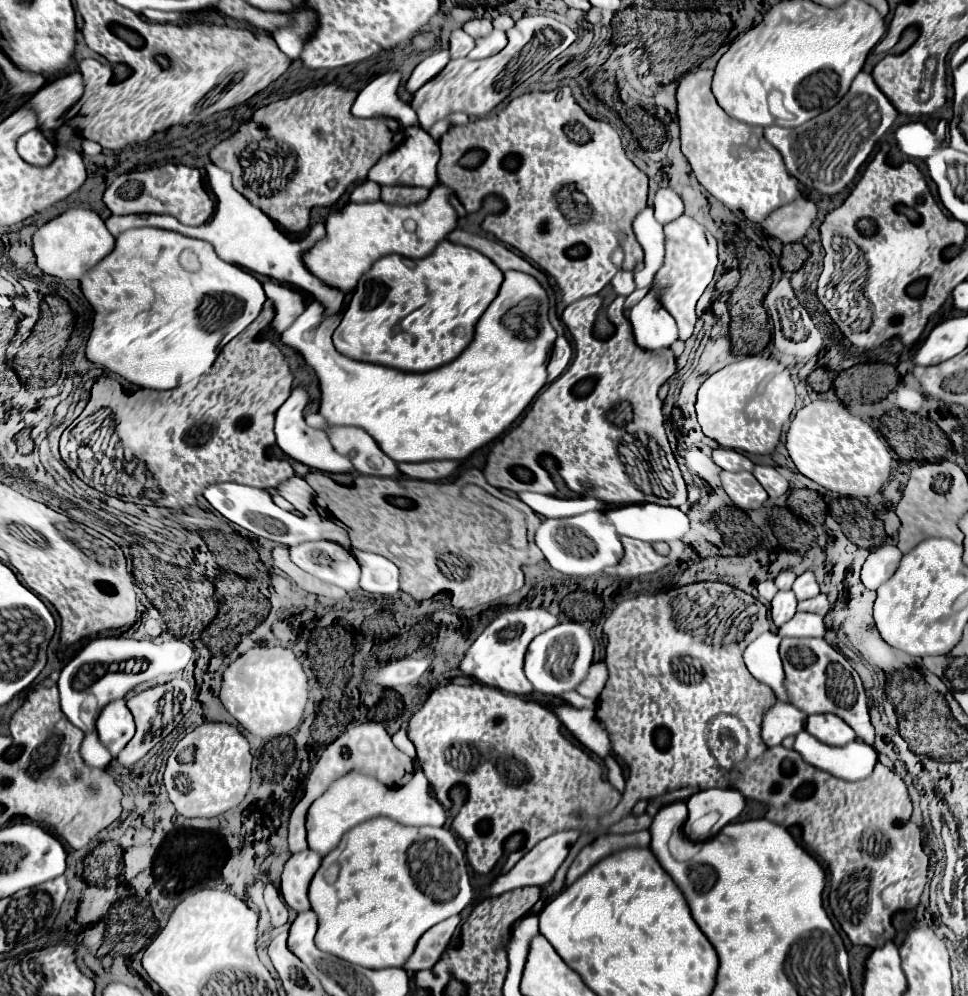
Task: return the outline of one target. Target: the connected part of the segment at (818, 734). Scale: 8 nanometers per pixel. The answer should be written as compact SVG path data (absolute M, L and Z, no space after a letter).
M809 715L805 729L825 745L841 747L855 739L853 729L837 715Z

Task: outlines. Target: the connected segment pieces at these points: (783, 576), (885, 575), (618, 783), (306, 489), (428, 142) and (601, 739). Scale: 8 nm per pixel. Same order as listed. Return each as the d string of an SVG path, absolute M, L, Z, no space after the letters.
M781 571L777 577L775 577L775 585L777 585L777 589L791 589L791 583L795 581L795 573L793 571Z
M881 545L873 549L861 569L861 581L867 589L875 591L881 587L899 567L903 553L895 545Z
M607 757L603 759L605 767L607 767L607 779L613 787L617 787L619 791L623 791L623 785L625 785L625 779L623 779L622 769L615 761L615 757Z
M291 477L287 479L285 483L281 483L277 487L279 495L285 497L299 513L303 515L309 515L309 513L315 513L315 491L307 485L305 479L301 477Z
M409 127L405 129L405 141L377 161L377 165L369 171L369 179L381 187L405 185L431 189L437 183L437 163L439 163L439 143L431 139L421 127Z
M559 705L559 707L551 707L551 711L589 751L593 751L599 757L611 753L607 731L601 725L601 721L597 721L593 709L575 709L571 705Z

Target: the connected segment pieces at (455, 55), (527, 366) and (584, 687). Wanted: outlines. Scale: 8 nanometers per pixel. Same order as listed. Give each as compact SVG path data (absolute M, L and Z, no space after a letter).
M455 29L451 33L451 59L459 59L459 57L467 57L467 53L475 47L475 39L471 35L467 35L463 29Z
M505 271L499 295L481 315L475 327L471 345L449 365L427 373L405 373L391 367L361 363L345 357L333 347L333 331L337 329L343 311L327 313L319 301L307 305L301 317L281 335L281 341L303 355L321 383L321 415L335 425L363 427L393 461L421 463L433 459L467 459L477 447L497 439L525 411L533 397L547 383L547 361L557 337L557 331L547 319L549 299L539 281L521 271Z
M593 663L591 669L589 669L589 675L585 677L585 681L577 687L577 693L581 693L583 697L589 697L589 699L597 699L603 685L607 681L607 667L605 663Z

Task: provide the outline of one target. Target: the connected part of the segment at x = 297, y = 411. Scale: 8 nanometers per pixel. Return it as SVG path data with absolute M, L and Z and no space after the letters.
M297 386L291 391L283 407L277 411L277 417L275 417L275 437L277 437L277 445L283 449L283 453L287 453L289 457L301 461L307 467L313 467L313 469L319 469L319 471L327 471L327 473L351 472L353 465L349 457L333 451L327 433L309 428L305 423L303 410L308 403L308 399L309 394L305 388Z

